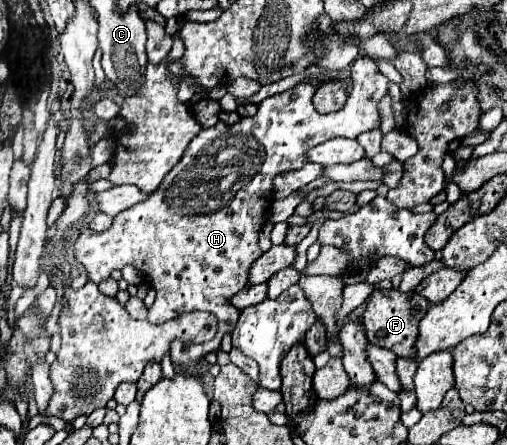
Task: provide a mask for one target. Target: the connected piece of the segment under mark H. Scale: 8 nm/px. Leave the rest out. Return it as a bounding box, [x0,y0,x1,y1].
[74,56,388,372]

